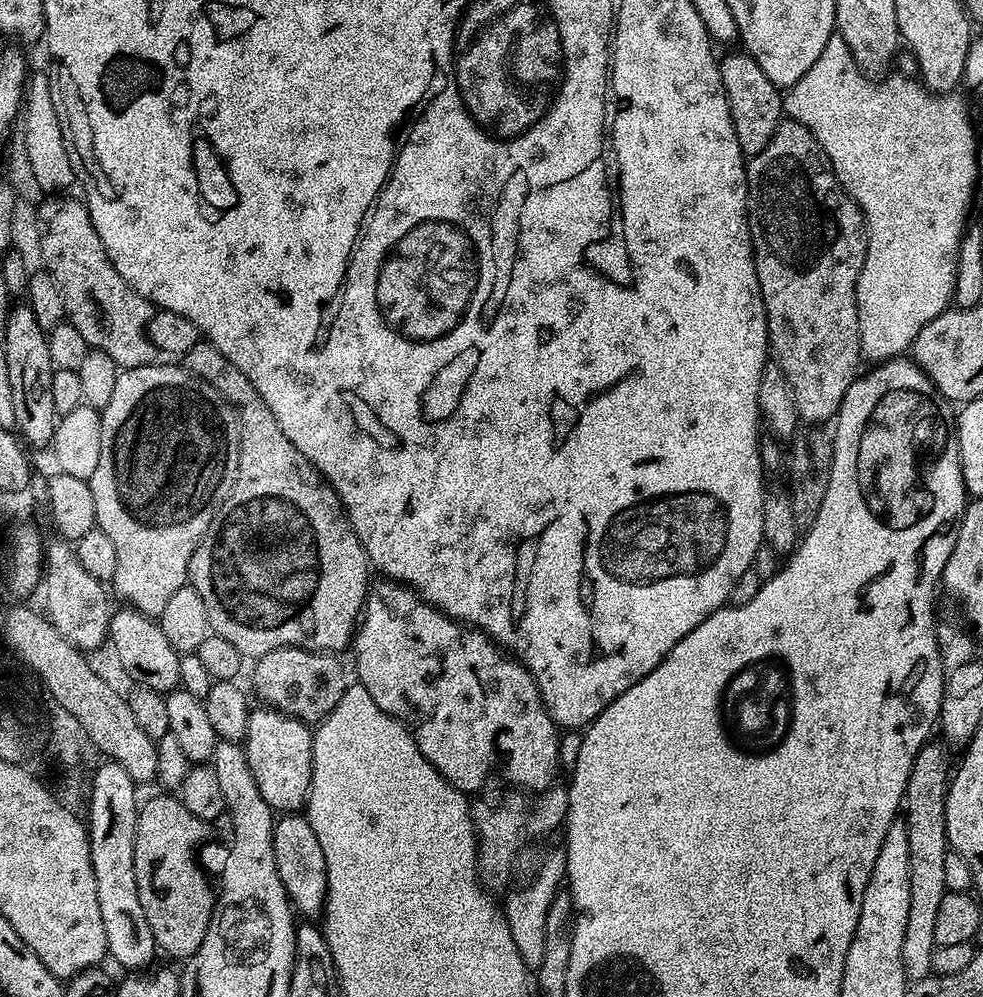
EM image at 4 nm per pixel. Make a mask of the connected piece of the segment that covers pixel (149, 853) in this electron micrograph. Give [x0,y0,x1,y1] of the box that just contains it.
[134,794,214,962]

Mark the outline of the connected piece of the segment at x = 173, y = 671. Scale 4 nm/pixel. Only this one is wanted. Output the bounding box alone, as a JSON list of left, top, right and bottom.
[108,606,181,694]

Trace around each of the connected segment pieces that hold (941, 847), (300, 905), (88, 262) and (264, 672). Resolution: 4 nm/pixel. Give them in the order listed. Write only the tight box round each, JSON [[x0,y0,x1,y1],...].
[[902,739,954,981],[272,815,328,918],[38,194,158,370],[252,648,346,726]]

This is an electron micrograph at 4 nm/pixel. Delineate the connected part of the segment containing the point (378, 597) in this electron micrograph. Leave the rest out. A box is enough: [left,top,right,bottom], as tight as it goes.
[350,578,561,794]

